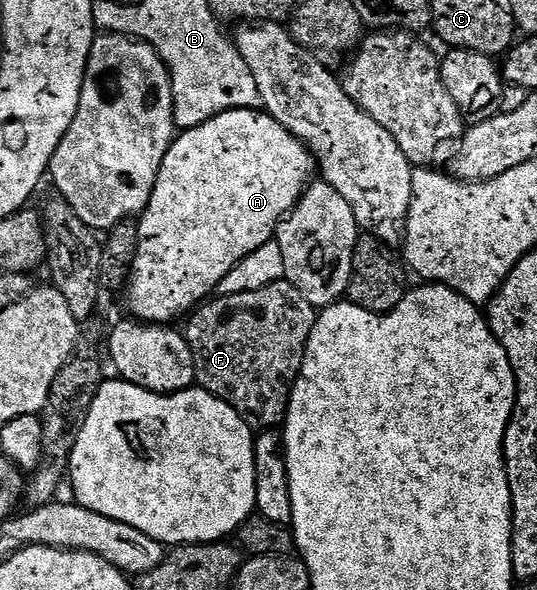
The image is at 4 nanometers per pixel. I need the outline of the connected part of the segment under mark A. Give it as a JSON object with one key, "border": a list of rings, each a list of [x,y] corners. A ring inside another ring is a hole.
{"border":[[[261,109],[256,110],[229,110],[212,120],[208,120],[205,126],[197,126],[191,130],[181,131],[175,137],[174,143],[168,148],[164,156],[164,164],[160,164],[160,172],[156,180],[156,188],[152,188],[152,196],[148,200],[146,209],[142,211],[137,219],[138,228],[138,247],[136,248],[136,260],[130,270],[130,281],[128,283],[128,295],[130,294],[130,310],[135,319],[147,324],[170,324],[182,313],[193,311],[199,304],[207,301],[217,291],[220,280],[236,268],[238,262],[243,262],[249,254],[256,252],[264,244],[268,244],[278,233],[278,226],[293,210],[294,205],[302,199],[303,192],[306,191],[308,183],[316,170],[316,159],[310,153],[310,149],[284,124],[280,124],[270,114]]]}

